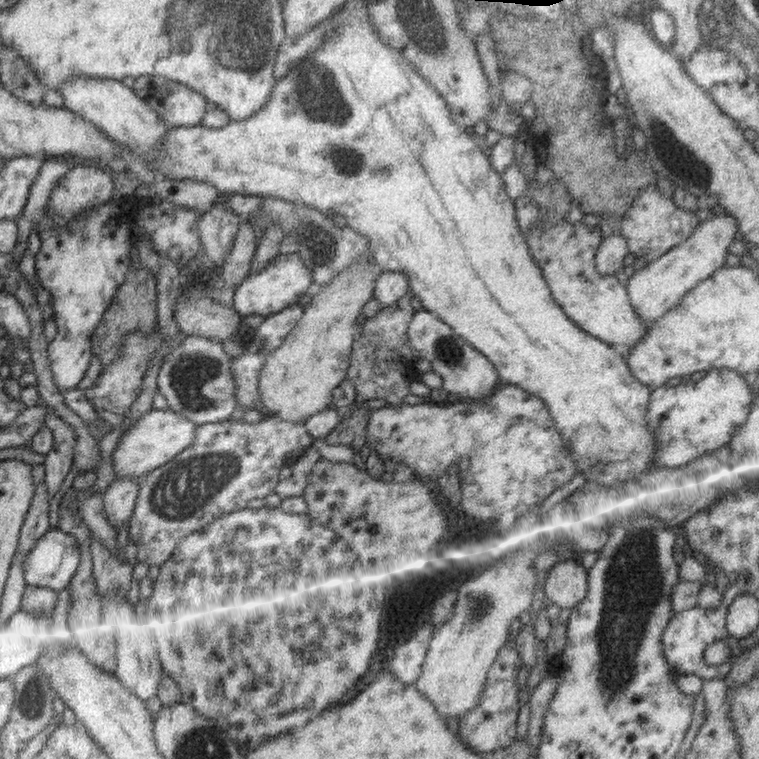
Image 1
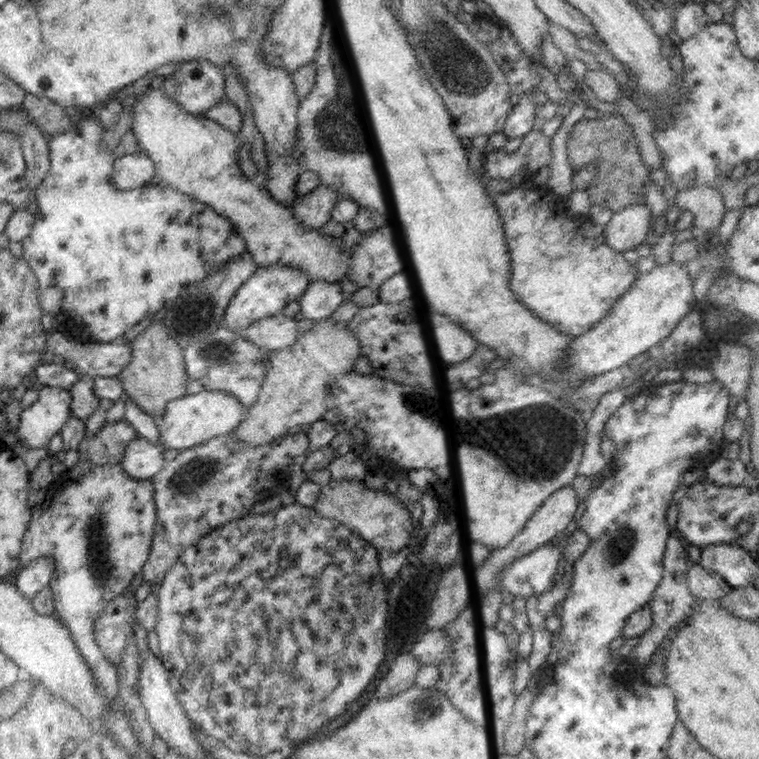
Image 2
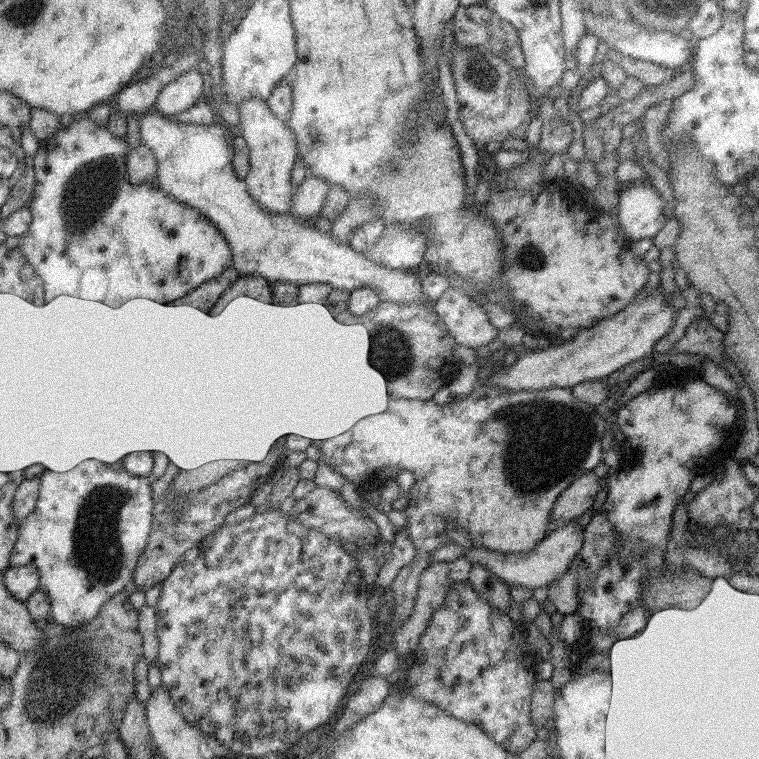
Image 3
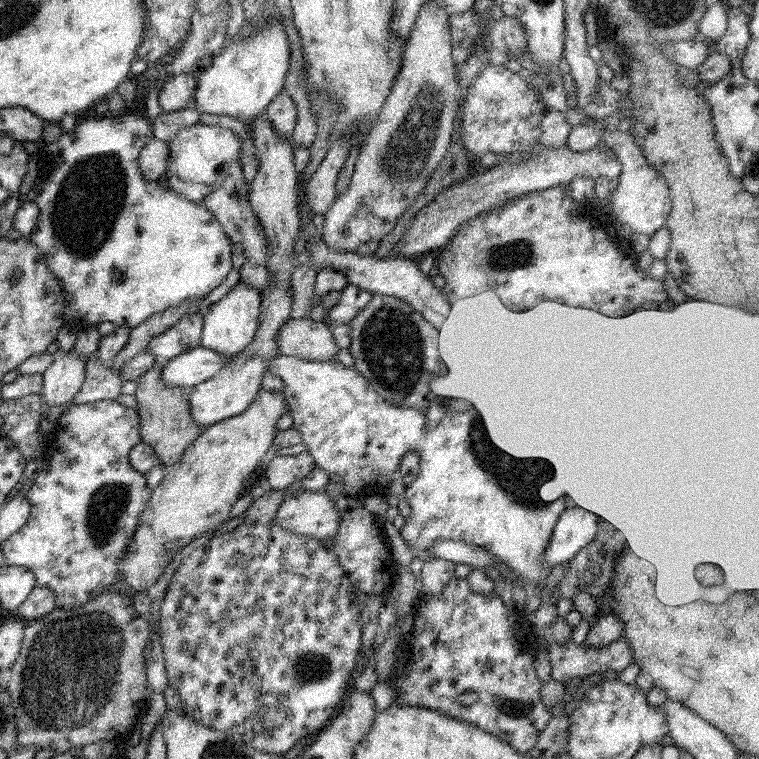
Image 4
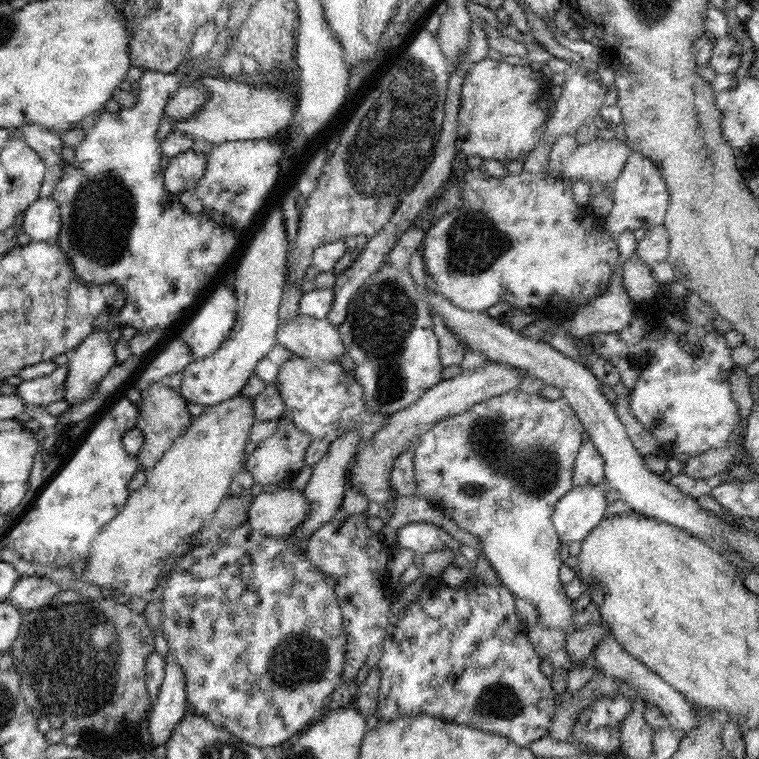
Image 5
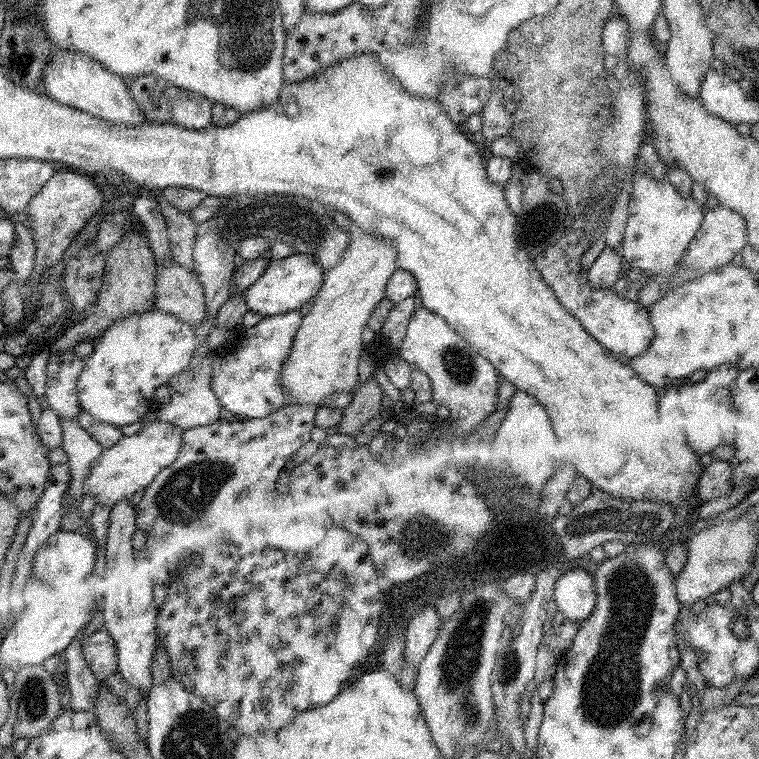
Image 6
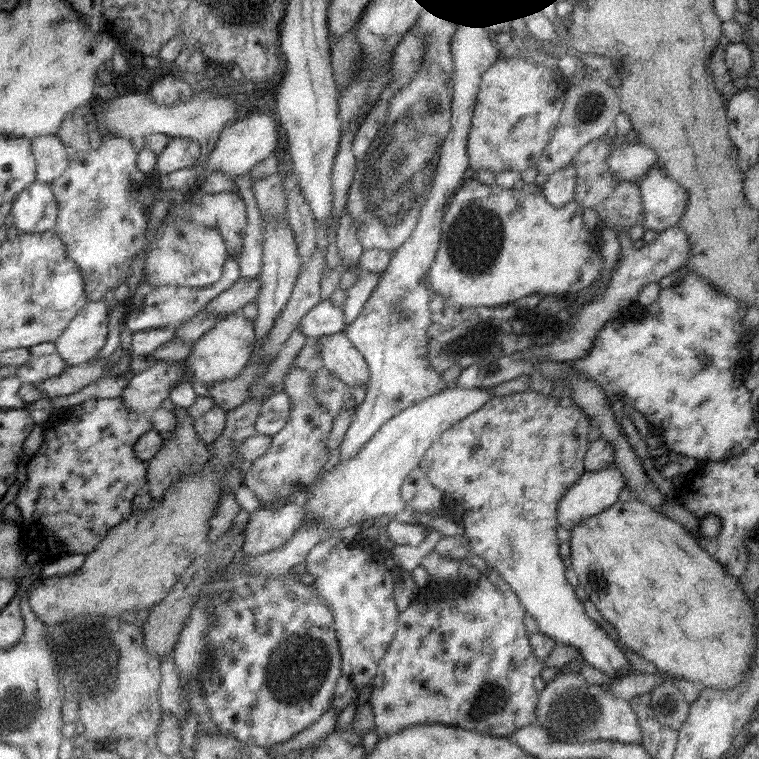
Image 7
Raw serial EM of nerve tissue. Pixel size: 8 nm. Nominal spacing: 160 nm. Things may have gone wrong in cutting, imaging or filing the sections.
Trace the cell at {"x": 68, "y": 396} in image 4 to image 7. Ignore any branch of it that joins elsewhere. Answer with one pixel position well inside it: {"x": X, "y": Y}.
{"x": 86, "y": 336}

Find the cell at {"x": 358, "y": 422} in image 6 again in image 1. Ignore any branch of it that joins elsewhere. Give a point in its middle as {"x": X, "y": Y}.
{"x": 351, "y": 431}

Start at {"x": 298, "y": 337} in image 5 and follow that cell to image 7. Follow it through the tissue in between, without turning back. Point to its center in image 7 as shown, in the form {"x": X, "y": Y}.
{"x": 339, "y": 357}

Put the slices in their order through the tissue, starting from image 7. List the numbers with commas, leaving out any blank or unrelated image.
7, 5, 4, 3, 2, 1, 6

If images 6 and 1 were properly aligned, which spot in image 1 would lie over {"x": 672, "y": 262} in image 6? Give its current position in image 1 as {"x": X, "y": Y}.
{"x": 670, "y": 262}

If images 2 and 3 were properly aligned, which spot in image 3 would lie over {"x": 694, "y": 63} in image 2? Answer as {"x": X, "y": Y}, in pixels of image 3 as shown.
{"x": 701, "y": 62}

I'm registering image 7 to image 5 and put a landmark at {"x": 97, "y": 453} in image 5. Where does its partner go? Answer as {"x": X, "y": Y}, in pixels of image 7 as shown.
{"x": 109, "y": 463}

